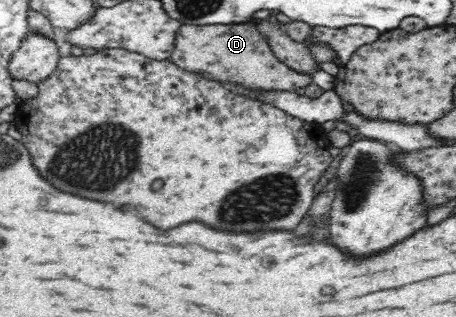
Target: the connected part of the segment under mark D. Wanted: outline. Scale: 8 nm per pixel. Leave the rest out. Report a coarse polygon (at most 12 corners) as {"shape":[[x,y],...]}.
{"shape":[[254,23],[181,25],[169,58],[261,92],[312,84]]}

